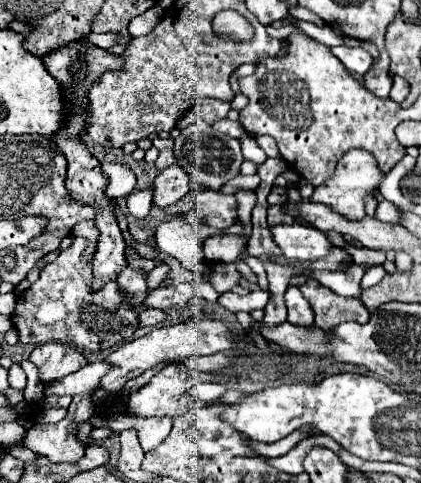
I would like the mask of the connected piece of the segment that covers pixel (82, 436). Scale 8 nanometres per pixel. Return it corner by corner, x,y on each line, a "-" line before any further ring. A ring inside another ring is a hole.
83,421
83,423
79,423
77,425
77,441
79,443
83,443
83,445
89,445
91,443
91,431
93,431
95,427
91,425
91,423
87,423
87,421

